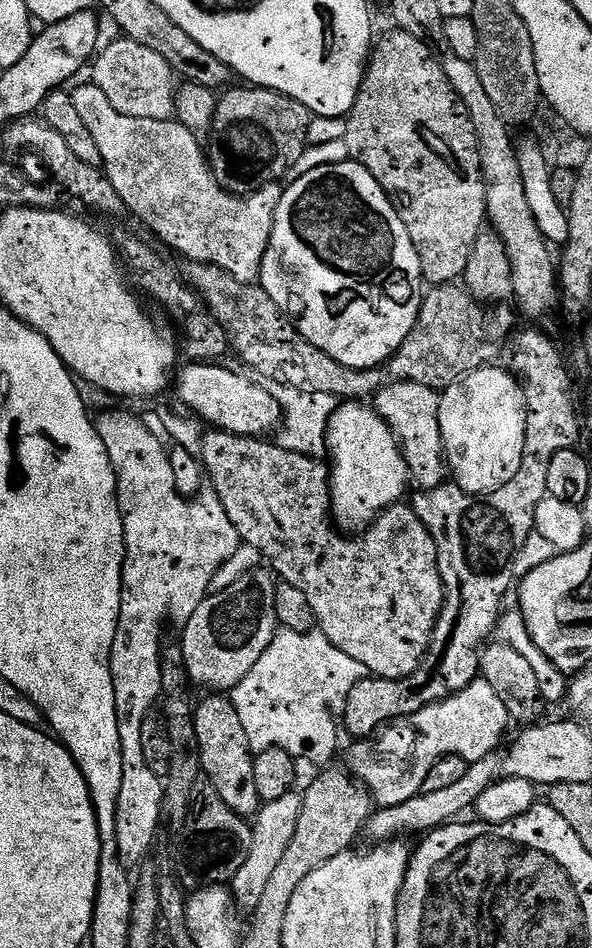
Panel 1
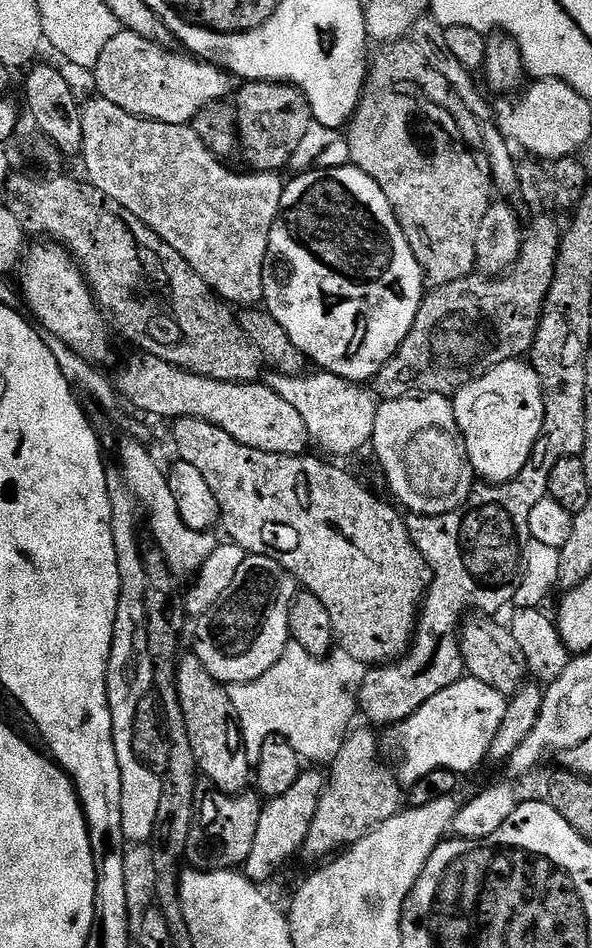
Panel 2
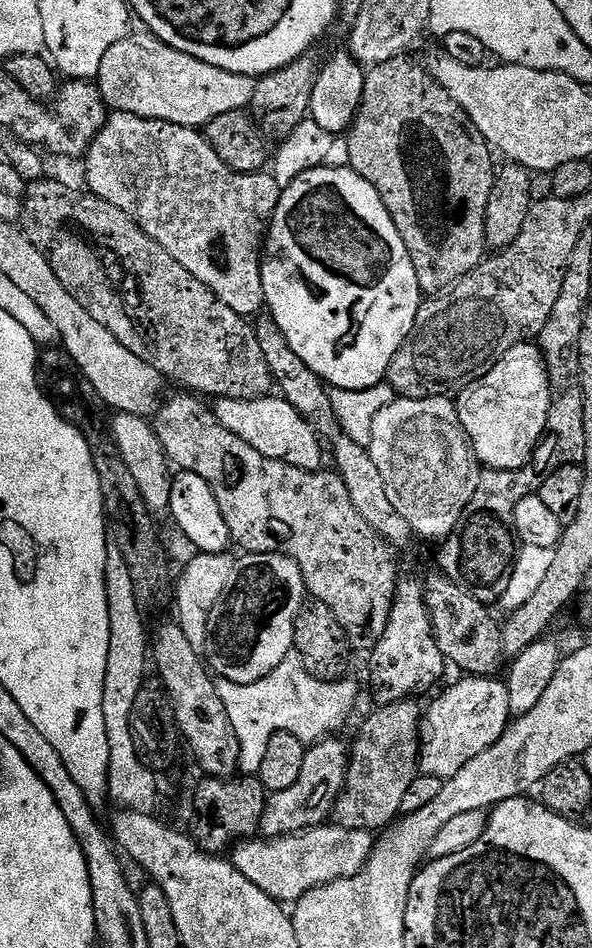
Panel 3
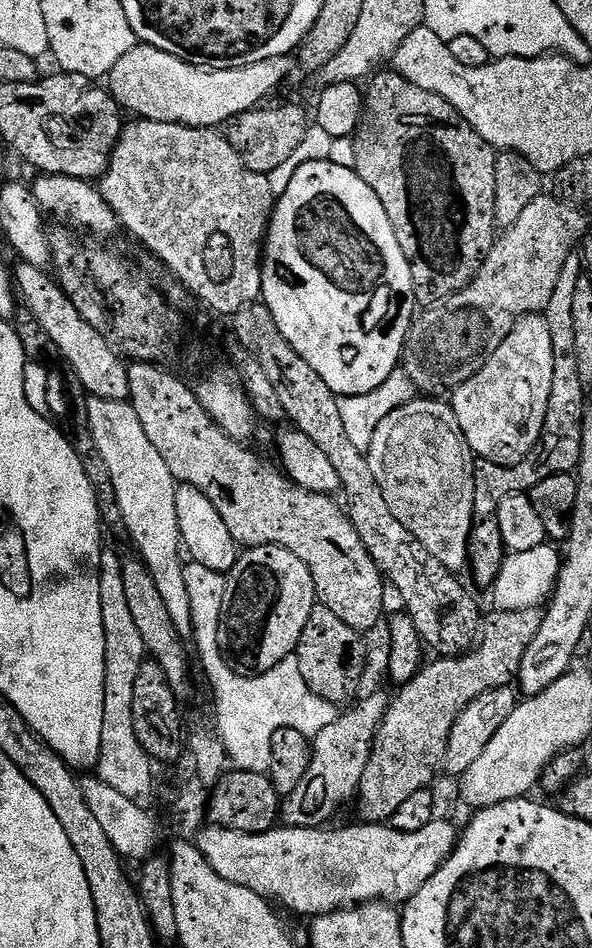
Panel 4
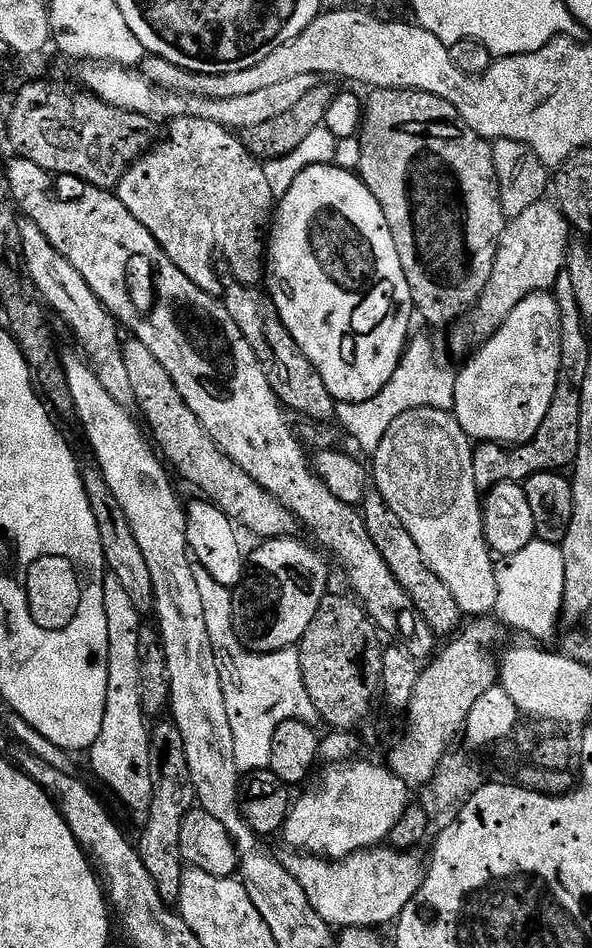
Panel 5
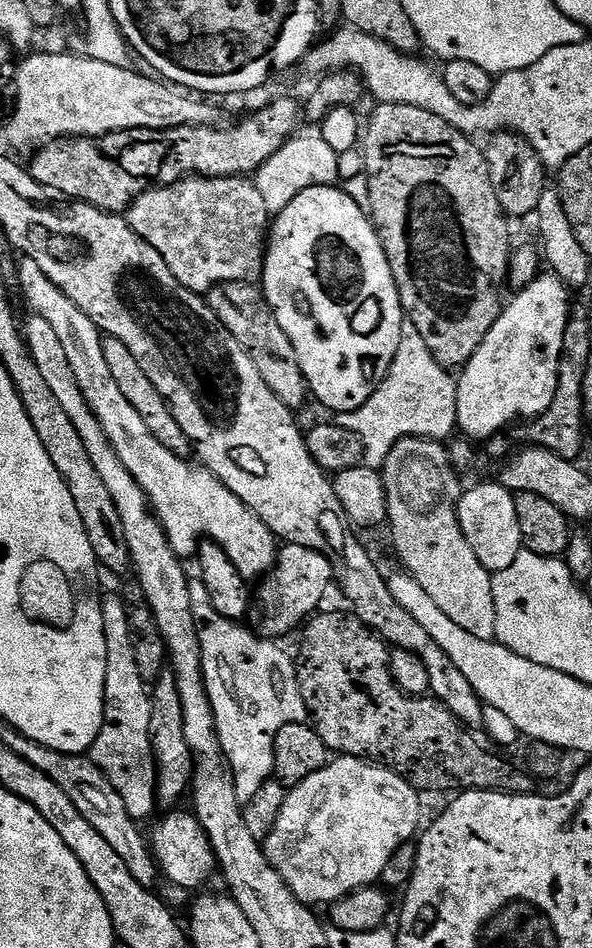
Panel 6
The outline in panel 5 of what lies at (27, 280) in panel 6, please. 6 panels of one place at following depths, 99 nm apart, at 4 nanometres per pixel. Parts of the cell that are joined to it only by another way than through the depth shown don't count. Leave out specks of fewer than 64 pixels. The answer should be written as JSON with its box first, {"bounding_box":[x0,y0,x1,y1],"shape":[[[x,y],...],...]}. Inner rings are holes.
{"bounding_box":[19,222,135,406],"shape":[[[24,222],[19,225],[20,246],[24,257],[24,266],[43,303],[53,313],[57,312],[72,327],[76,340],[80,343],[79,351],[86,357],[86,363],[106,388],[106,394],[125,406],[135,405],[134,390],[130,390],[130,378],[126,375],[126,364],[122,351],[122,336],[118,325],[108,311],[100,305],[96,295],[86,286],[78,270],[74,270],[52,246],[36,224]]]}

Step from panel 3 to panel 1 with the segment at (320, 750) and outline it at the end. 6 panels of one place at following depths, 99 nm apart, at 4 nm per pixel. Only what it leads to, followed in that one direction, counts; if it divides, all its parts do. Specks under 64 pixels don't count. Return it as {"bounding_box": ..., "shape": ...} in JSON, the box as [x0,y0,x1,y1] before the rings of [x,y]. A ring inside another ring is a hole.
{"bounding_box":[230,790,303,910],"shape":[[[294,790],[286,794],[286,798],[278,798],[274,802],[264,804],[256,813],[252,824],[250,858],[246,858],[246,866],[238,870],[238,874],[230,885],[235,903],[241,909],[244,907],[248,908],[247,910],[254,910],[258,906],[262,894],[266,891],[266,886],[270,883],[270,878],[274,875],[274,870],[278,870],[278,862],[282,862],[286,850],[290,847],[290,842],[294,839],[294,832],[298,830],[298,820],[302,818],[303,802],[303,795]]]}

